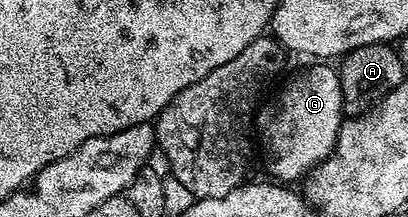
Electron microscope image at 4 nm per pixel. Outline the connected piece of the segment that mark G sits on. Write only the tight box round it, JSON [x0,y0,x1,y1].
[262,63,344,181]

